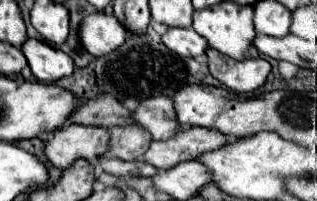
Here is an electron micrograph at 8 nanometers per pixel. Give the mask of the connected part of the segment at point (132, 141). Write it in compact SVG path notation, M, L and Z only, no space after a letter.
M136 124L110 128L110 136L110 154L120 160L142 160L152 142L152 136Z

